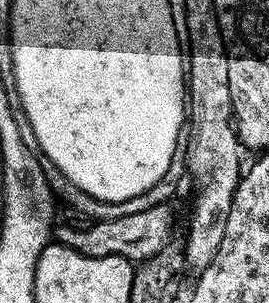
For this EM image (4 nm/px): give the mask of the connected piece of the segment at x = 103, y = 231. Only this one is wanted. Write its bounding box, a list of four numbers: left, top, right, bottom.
[53,204,175,262]

